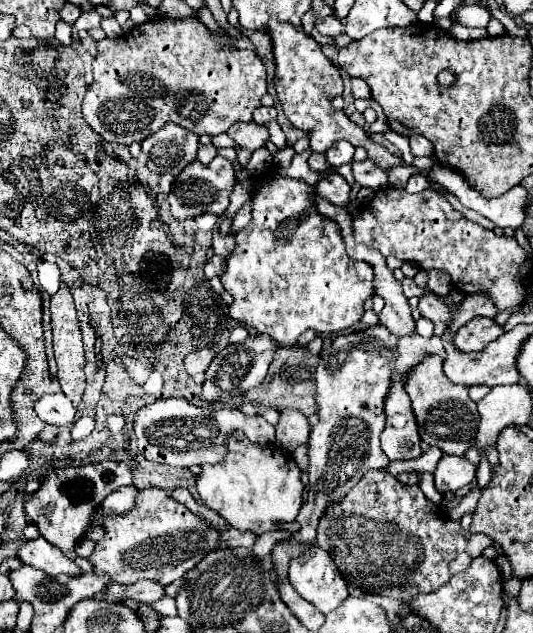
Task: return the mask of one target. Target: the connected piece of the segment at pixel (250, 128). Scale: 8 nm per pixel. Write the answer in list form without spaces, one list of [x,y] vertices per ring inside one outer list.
[[[233,123],[233,127],[227,131],[227,135],[231,139],[235,139],[243,149],[249,151],[257,151],[261,147],[265,147],[265,143],[269,141],[269,129],[265,125],[257,125],[257,123]]]

